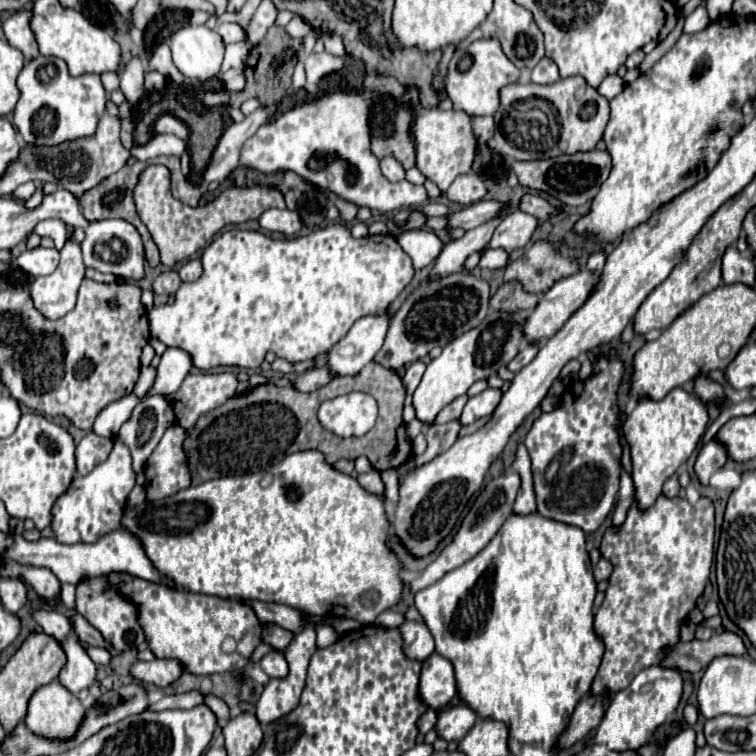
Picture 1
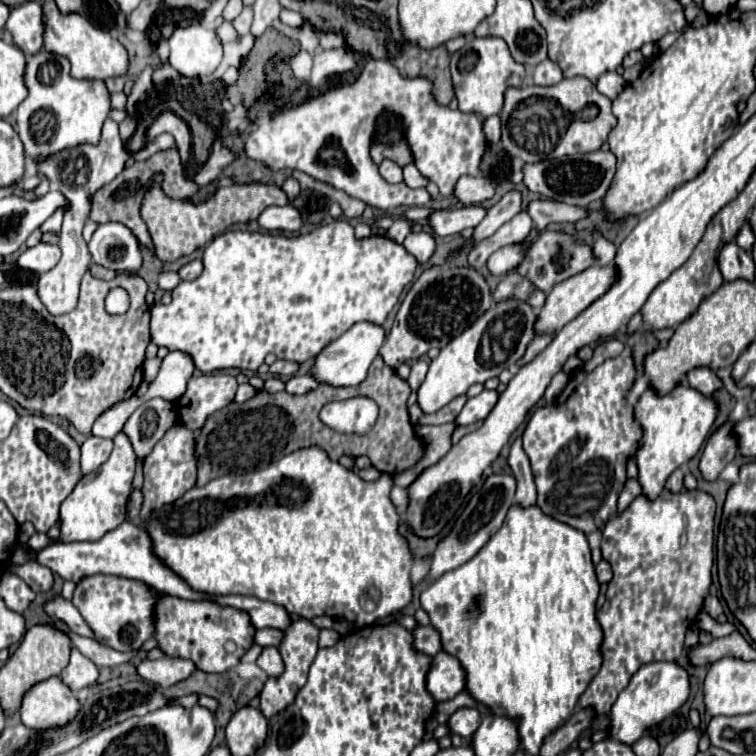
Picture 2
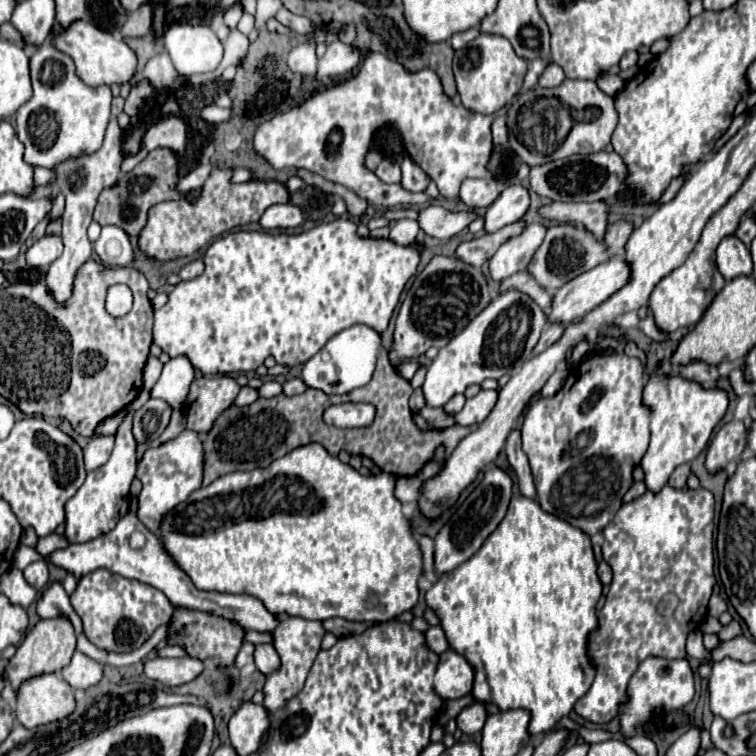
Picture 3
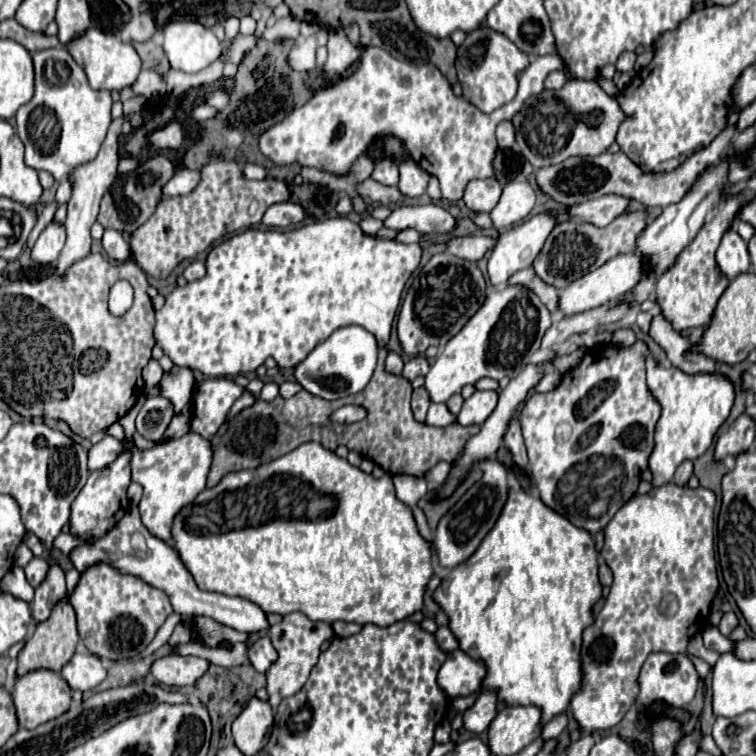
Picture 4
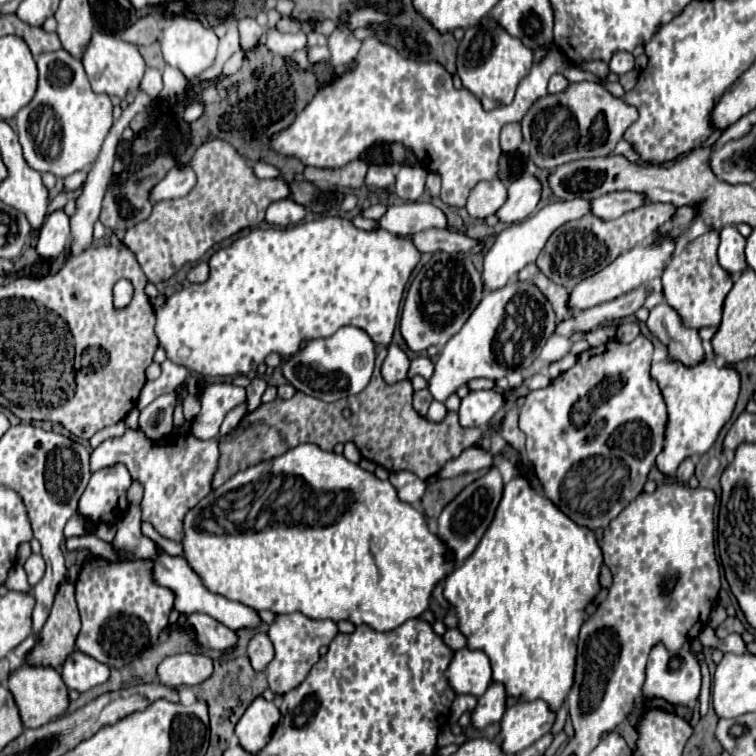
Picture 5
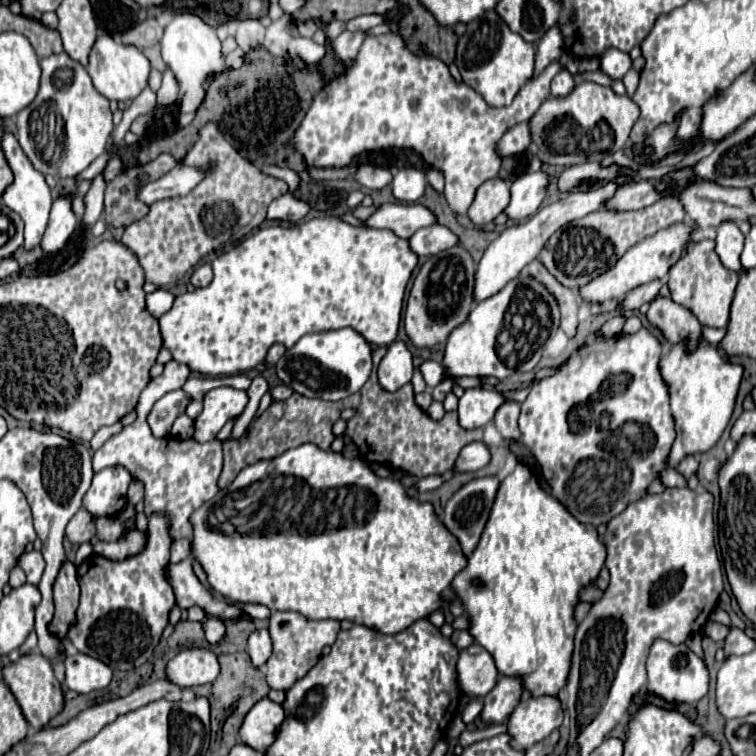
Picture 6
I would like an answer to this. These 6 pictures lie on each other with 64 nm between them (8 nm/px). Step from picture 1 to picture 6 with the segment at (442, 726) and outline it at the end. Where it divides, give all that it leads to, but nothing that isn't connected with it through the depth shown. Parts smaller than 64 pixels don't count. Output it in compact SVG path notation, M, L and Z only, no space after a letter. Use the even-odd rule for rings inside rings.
M502 676L494 690L490 690L484 698L484 710L480 718L484 722L504 722L516 704L520 704L524 686L518 676Z

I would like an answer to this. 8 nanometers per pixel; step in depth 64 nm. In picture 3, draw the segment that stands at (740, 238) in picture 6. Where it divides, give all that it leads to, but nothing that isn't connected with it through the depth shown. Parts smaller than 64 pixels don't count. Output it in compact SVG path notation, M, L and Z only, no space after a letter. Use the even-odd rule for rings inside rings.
M726 236L718 250L716 250L716 264L720 274L726 280L732 280L736 276L750 276L752 274L752 258L750 250L744 242L740 242L736 236Z

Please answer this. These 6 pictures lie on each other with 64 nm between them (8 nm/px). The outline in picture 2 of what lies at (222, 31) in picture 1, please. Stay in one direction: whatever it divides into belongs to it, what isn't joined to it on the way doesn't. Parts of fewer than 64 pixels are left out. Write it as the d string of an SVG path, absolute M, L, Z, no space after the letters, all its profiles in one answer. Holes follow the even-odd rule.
M224 22L222 26L218 26L216 34L218 34L218 38L220 38L222 42L232 42L232 40L236 40L236 36L238 36L238 32L234 30L234 26L232 26L230 22Z

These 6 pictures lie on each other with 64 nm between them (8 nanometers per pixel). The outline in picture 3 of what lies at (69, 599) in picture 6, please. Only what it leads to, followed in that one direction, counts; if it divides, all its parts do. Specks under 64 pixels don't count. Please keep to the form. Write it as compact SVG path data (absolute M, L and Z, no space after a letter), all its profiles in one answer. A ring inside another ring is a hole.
M68 616L40 620L32 628L32 632L24 638L24 642L20 644L20 648L14 654L14 658L10 660L10 666L6 668L4 676L12 682L14 690L18 690L18 684L28 680L28 678L32 678L32 676L38 676L38 674L44 674L44 672L62 670L70 662L74 650L76 650L76 632L74 632L74 626L72 626Z

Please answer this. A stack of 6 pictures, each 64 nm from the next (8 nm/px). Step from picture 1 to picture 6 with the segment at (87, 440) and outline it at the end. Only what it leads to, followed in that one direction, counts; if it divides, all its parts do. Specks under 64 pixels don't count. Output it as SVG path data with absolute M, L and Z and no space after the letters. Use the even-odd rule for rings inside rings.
M168 362L164 366L164 374L160 378L152 378L152 382L148 384L148 388L142 392L140 396L140 402L136 406L136 414L138 418L130 424L130 426L124 426L122 432L114 434L112 438L108 438L104 442L102 448L98 448L94 452L94 472L100 472L102 468L108 468L108 466L124 466L136 480L140 480L146 488L146 494L144 494L144 514L152 514L152 512L166 512L170 516L170 532L172 532L172 538L180 540L180 538L192 538L192 522L190 522L190 516L196 508L200 508L200 504L212 500L216 496L216 492L220 492L216 480L222 472L222 442L218 440L210 440L206 444L200 444L196 440L174 440L174 438L156 438L152 436L148 424L146 424L146 416L148 412L152 410L152 404L156 404L156 400L160 400L166 392L172 392L172 390L178 390L184 386L184 382L188 380L190 376L190 368L186 364L180 364L180 362Z

